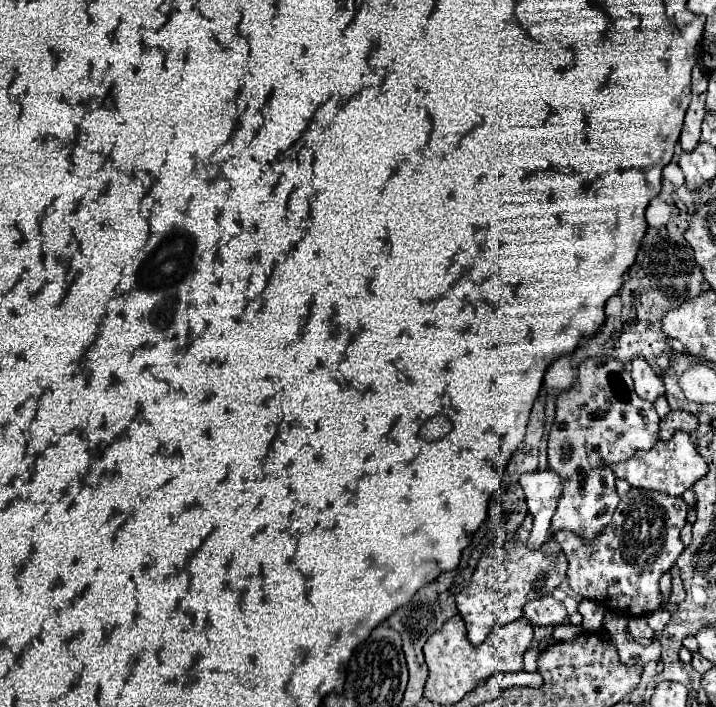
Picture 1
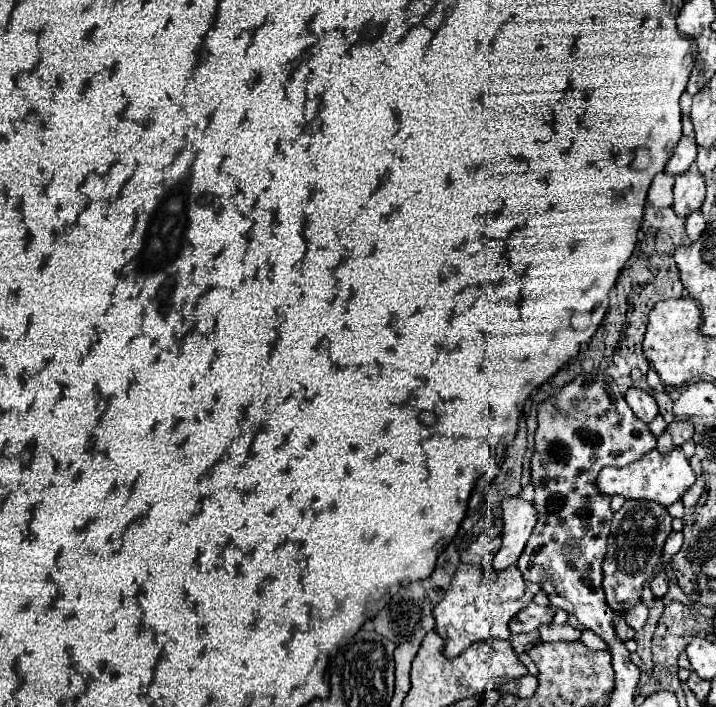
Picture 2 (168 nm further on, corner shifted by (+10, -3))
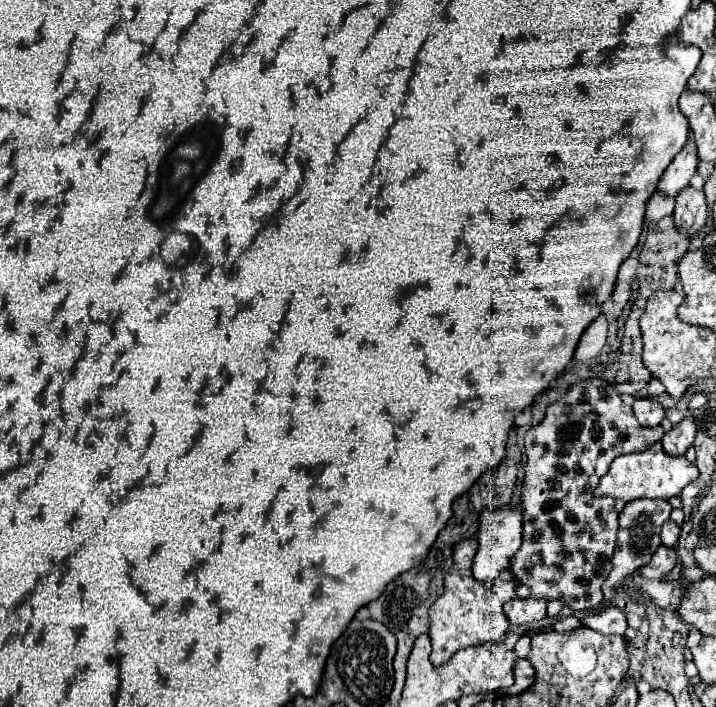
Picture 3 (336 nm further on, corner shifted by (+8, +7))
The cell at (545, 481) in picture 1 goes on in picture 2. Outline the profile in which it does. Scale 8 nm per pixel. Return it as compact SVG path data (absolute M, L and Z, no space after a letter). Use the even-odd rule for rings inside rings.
M510 497L502 501L502 547L494 553L488 573L494 575L514 565L520 553L524 551L524 543L532 535L532 527L536 525L536 511L532 503L522 497Z

